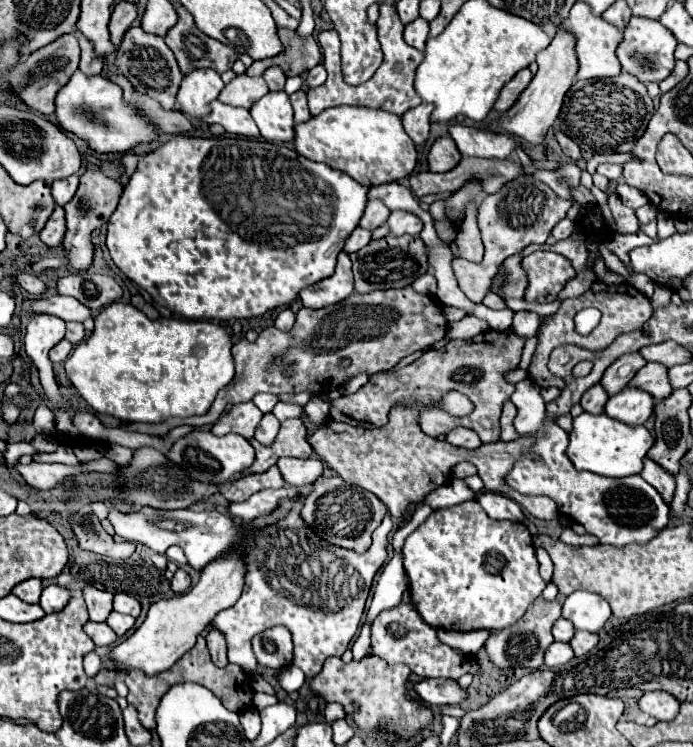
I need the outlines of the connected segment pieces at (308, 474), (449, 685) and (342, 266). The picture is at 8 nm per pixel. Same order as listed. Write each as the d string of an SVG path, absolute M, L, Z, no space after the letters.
M283 457L277 467L281 469L281 475L287 483L297 485L297 487L307 487L315 483L315 479L323 473L323 463L317 457L307 457L307 459L287 459Z
M423 679L413 685L421 701L429 705L459 705L467 693L453 679Z
M345 251L339 253L335 273L327 279L321 279L319 283L301 289L299 297L303 307L309 309L321 309L333 303L339 303L347 299L353 293L353 273L351 273L351 259Z

